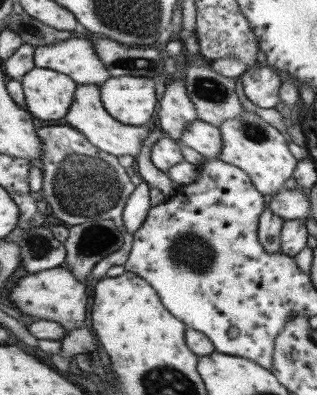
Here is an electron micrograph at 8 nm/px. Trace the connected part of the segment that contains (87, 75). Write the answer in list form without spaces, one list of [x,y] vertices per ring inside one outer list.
[[[71,38],[39,46],[35,52],[38,68],[57,70],[73,78],[78,85],[103,86],[113,76],[88,39]]]

